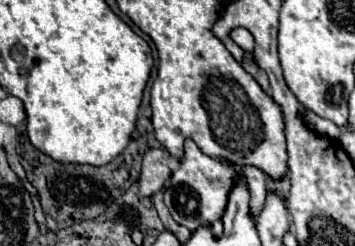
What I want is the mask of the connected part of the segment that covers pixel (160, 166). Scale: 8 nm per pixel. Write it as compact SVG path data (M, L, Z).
M151 148L143 156L143 170L139 176L141 196L153 196L169 178L169 152L163 148Z

